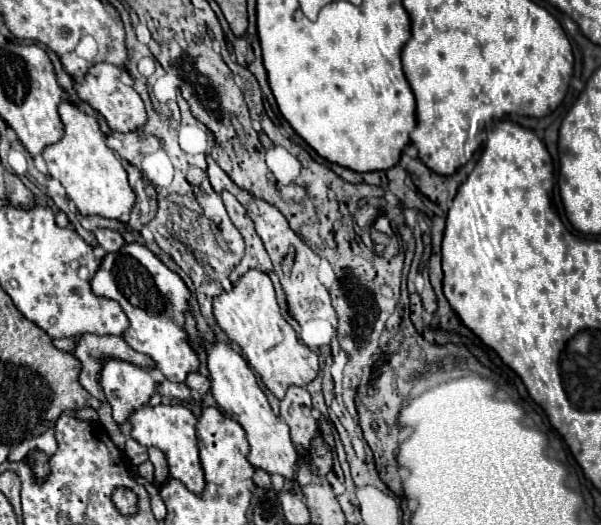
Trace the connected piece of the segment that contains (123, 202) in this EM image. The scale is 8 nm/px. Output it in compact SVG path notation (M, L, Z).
M68 101L58 105L58 115L64 125L64 135L58 143L48 145L42 151L50 177L58 179L64 185L66 195L74 201L82 215L100 215L126 223L134 205L134 193L128 185L126 169L122 167L116 153L108 149L106 137L100 131L96 117L86 115Z

